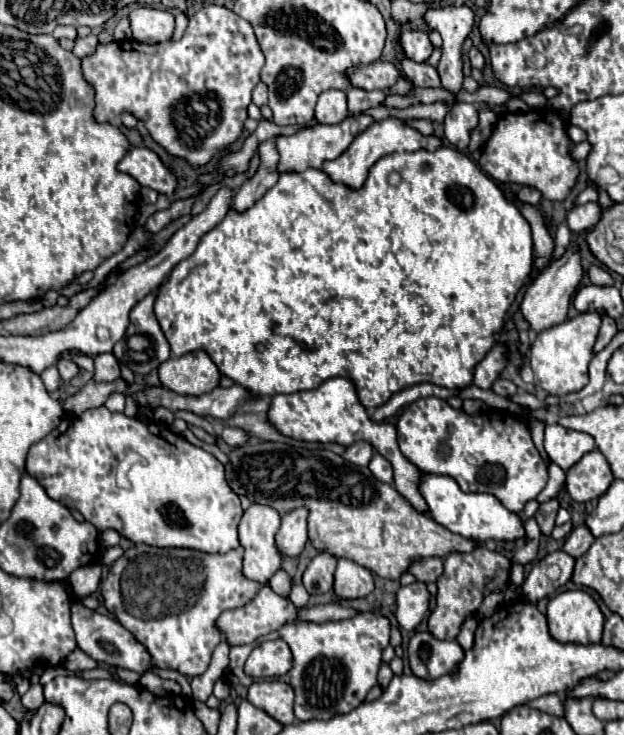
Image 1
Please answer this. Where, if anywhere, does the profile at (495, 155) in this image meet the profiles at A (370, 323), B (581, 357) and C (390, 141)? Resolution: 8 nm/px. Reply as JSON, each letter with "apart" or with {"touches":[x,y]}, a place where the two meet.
{"A":{"touches":[485,172]},"B":"apart","C":"apart"}

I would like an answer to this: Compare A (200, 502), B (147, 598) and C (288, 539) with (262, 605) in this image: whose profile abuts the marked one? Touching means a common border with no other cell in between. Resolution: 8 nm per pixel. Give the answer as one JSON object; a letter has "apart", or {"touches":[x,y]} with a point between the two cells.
{"A":"apart","B":{"touches":[232,608]},"C":"apart"}

